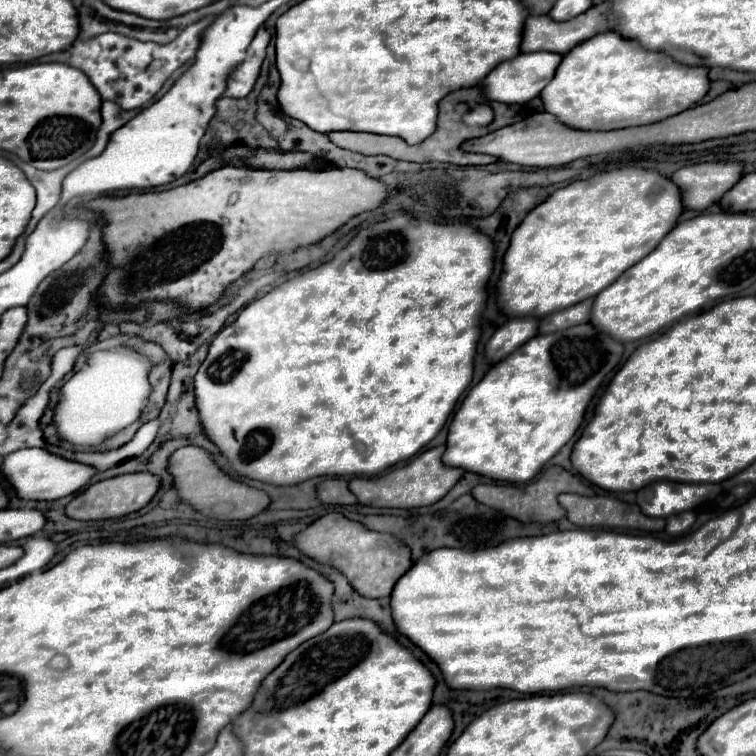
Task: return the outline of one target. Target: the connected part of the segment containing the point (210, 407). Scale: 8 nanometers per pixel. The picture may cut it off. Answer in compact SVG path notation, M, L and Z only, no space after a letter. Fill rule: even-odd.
M396 214L360 230L358 236L334 256L334 260L318 268L302 270L292 280L248 304L234 324L218 332L208 348L206 360L194 376L196 410L204 434L226 456L236 474L274 486L294 486L316 476L376 476L398 462L412 458L442 430L458 396L472 380L472 362L480 338L478 324L486 302L486 282L492 274L492 256L494 244L468 224L442 226Z

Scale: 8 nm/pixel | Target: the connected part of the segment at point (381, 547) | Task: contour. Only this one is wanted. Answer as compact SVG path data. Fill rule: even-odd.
M330 512L314 520L296 536L294 546L308 558L338 568L348 578L350 586L364 598L390 596L396 580L412 566L410 550L406 544L390 534L366 530L360 522L352 522L340 512Z

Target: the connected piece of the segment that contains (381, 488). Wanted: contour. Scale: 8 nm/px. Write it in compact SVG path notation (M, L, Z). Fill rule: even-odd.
M444 446L430 448L416 456L412 462L408 462L402 468L390 470L376 478L352 478L348 482L350 492L358 498L360 504L372 506L372 508L420 508L420 506L432 506L438 500L446 496L446 492L460 480L464 470L448 468L442 464L440 456L444 452Z

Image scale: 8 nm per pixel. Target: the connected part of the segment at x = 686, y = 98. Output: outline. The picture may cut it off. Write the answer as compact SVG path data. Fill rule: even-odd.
M604 32L584 40L582 44L572 48L572 52L566 52L562 56L554 80L540 92L540 98L544 110L548 110L566 126L572 126L576 130L618 130L654 124L674 114L680 114L692 108L692 104L698 104L706 96L708 88L708 68L680 66L672 62L672 58L668 58L666 54L648 52L640 48L640 44L620 38L616 32Z

